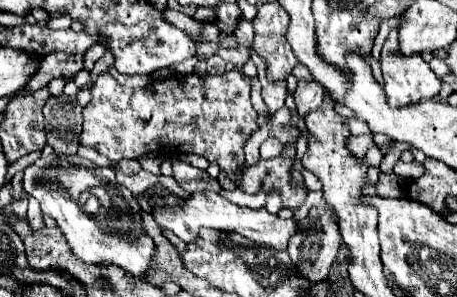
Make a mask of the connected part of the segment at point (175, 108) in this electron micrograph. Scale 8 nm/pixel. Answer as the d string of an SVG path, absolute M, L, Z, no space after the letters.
M237 71L223 75L171 75L161 81L153 81L141 89L121 87L109 73L101 73L93 83L93 97L83 109L83 133L81 145L91 147L111 161L139 159L147 153L197 153L209 163L219 163L221 171L229 175L243 163L243 145L257 129L257 113L249 101L249 81Z

